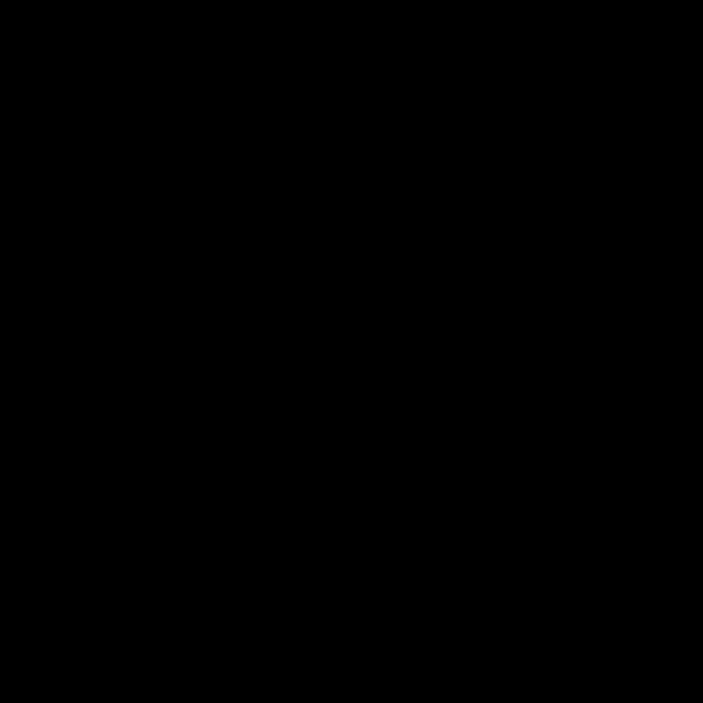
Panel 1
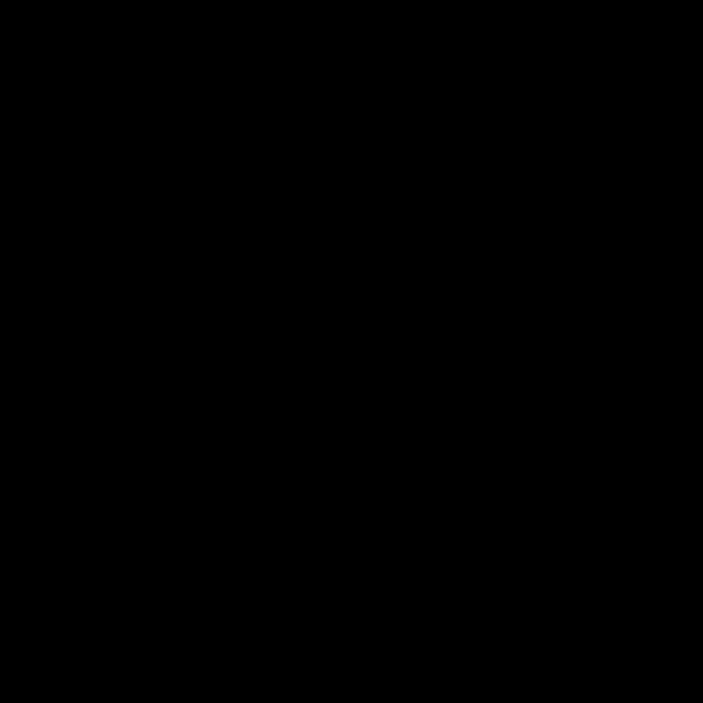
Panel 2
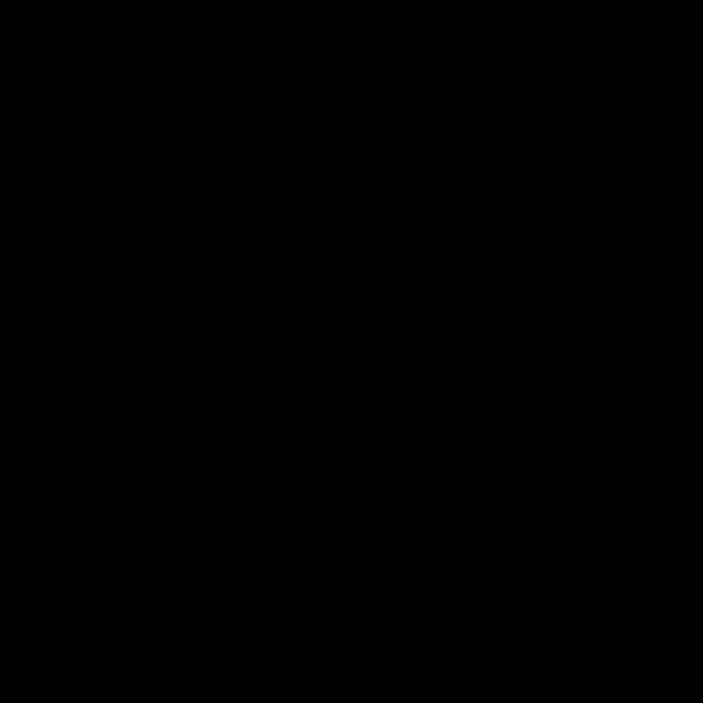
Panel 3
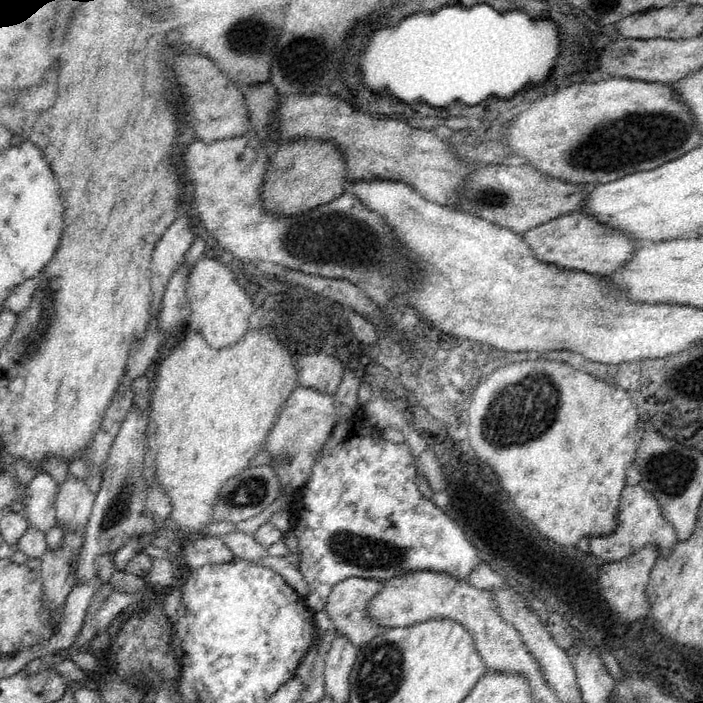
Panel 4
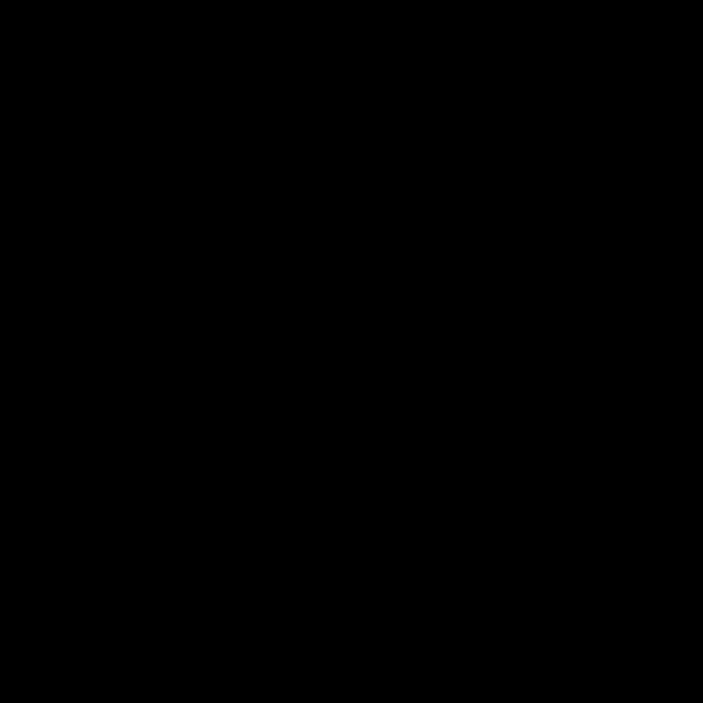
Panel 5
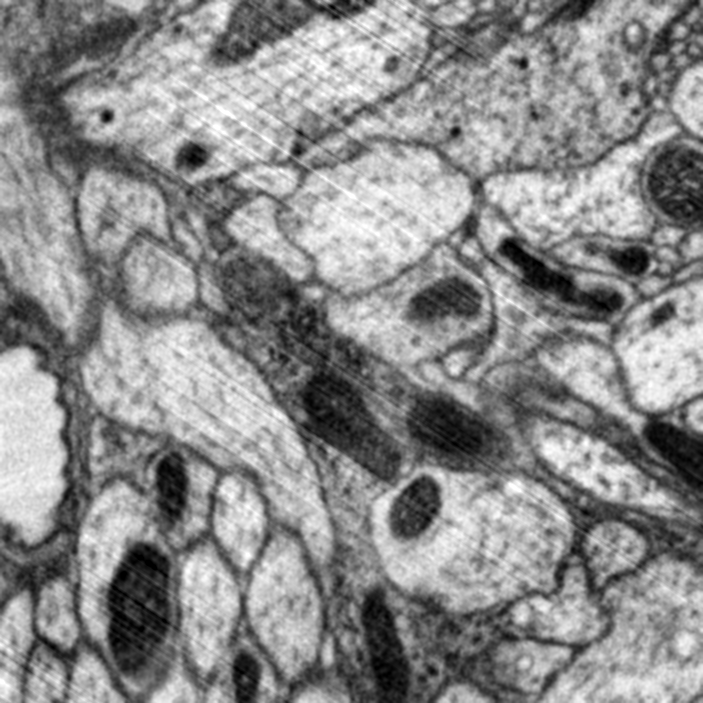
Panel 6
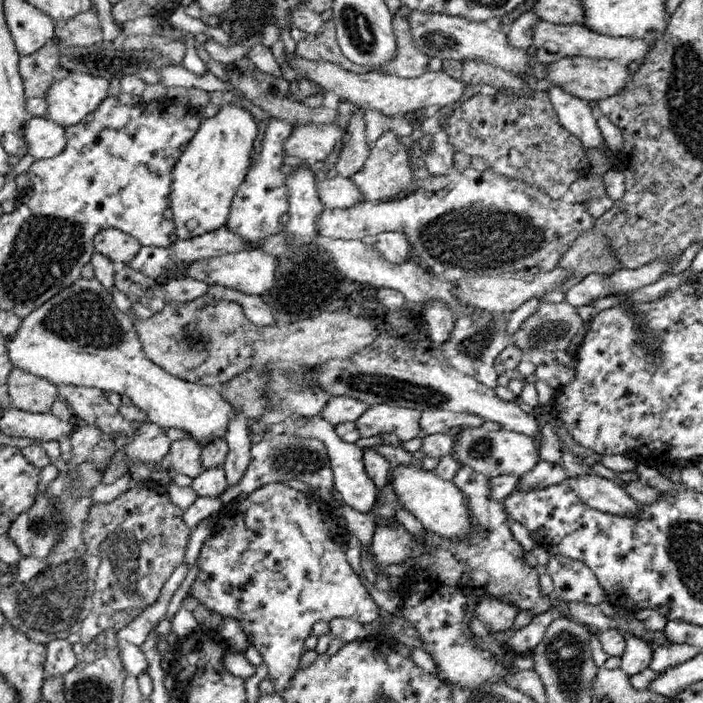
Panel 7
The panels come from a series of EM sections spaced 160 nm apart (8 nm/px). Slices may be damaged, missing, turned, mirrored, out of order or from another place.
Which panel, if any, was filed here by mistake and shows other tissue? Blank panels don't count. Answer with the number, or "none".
7

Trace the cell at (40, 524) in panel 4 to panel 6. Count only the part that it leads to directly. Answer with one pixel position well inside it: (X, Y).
(455, 14)

